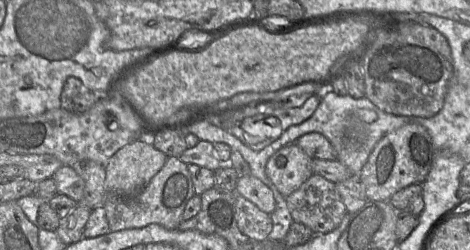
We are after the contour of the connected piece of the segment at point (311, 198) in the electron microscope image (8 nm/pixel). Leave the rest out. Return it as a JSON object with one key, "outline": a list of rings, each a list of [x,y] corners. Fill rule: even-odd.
{"outline":[[[312,174],[298,189],[285,198],[292,220],[307,226],[315,234],[332,231],[347,213],[336,184],[318,174]]]}

